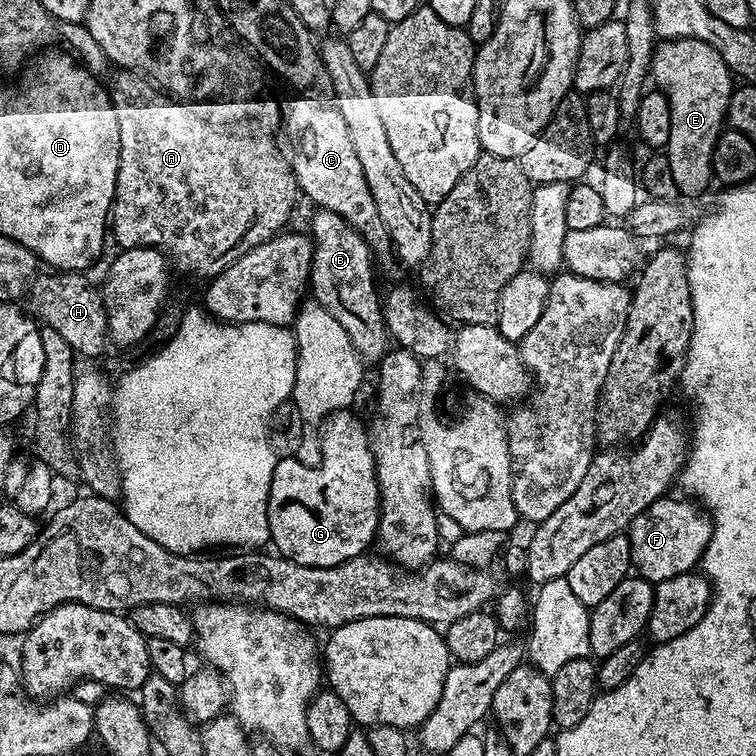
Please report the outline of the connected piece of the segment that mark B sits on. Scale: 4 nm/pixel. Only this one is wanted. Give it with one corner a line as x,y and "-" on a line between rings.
317,209
314,214
309,230
313,243
309,276
311,295
314,294
315,303
330,310
330,314
338,319
361,361
371,366
378,363
390,347
390,337
383,319
382,296
380,292
378,294
372,270
373,253
365,240
340,215
324,209

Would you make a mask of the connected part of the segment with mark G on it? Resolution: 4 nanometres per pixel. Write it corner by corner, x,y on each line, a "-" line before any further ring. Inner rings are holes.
353,410
332,413
327,421
328,433
323,433
324,461
317,468
306,466
295,458
277,459
274,478
268,495
268,535
276,543
275,551
302,566
329,568
338,566
369,551
380,521
380,487
376,477
374,436
364,420

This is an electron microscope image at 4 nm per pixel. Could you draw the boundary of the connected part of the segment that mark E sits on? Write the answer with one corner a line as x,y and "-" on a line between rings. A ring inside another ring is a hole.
697,40
663,41
652,56
650,76
654,84
656,80
655,87
664,92
670,102
670,138
666,145
666,155
670,162
670,174
674,174
677,193
684,198
700,198
696,196
702,195
707,190
708,183
713,183
714,180
712,155
726,124
725,116
734,89
734,77
728,71
726,62
722,62
722,54
718,54
718,50

